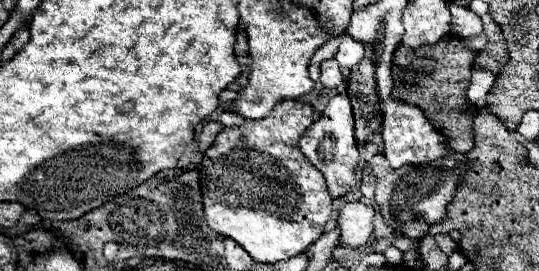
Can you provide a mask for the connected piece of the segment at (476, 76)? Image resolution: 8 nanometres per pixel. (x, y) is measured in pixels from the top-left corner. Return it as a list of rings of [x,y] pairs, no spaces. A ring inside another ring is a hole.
[[[473,64],[473,68],[471,68],[471,84],[467,88],[467,98],[477,108],[483,108],[487,104],[485,96],[489,94],[493,82],[495,82],[495,74],[489,74],[489,70],[477,68],[477,64]]]

